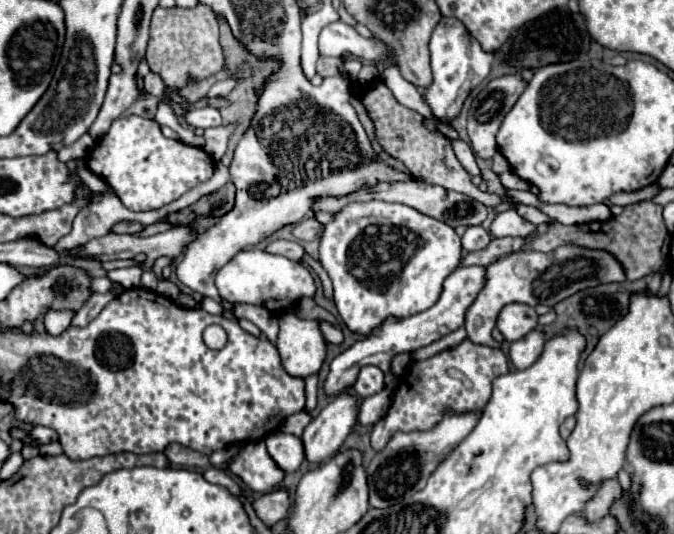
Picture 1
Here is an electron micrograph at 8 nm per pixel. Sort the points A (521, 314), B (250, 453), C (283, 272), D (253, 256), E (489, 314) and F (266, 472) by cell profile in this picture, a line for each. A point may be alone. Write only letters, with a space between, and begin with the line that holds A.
A
B F
C D
E

